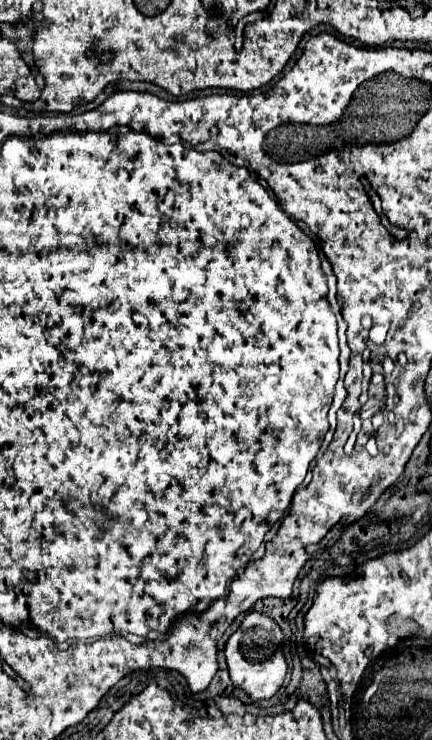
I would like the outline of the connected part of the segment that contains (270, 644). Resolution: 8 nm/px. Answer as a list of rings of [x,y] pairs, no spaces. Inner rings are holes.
[[[250,610],[244,616],[240,628],[228,638],[224,654],[226,654],[230,678],[234,686],[242,688],[252,700],[268,700],[280,690],[288,670],[282,642],[284,642],[284,632],[278,626],[278,622],[268,614],[256,610]]]

